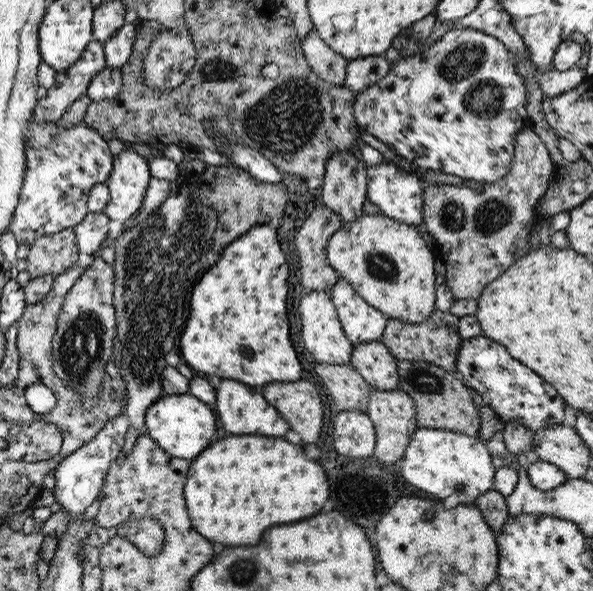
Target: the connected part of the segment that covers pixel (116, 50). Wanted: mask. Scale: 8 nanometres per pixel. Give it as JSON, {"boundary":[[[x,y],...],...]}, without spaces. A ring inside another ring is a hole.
{"boundary":[[[123,23],[117,29],[114,36],[107,39],[103,45],[103,56],[105,57],[105,67],[110,69],[120,69],[130,56],[137,28],[134,23]]]}

